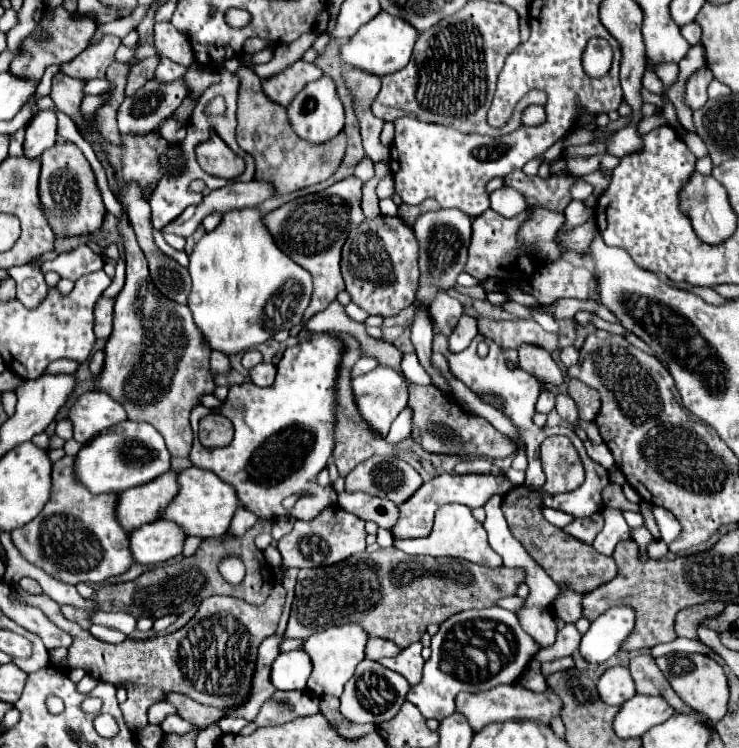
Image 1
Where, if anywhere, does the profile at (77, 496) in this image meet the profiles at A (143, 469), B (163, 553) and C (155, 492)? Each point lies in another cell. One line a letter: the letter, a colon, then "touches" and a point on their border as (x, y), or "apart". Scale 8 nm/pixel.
A: touches (84, 486)
B: touches (129, 549)
C: touches (117, 519)

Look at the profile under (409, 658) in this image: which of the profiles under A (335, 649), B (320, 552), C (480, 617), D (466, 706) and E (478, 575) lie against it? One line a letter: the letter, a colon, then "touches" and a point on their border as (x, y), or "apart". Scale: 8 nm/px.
A: apart
B: apart
C: touches (422, 674)
D: apart
E: touches (410, 644)

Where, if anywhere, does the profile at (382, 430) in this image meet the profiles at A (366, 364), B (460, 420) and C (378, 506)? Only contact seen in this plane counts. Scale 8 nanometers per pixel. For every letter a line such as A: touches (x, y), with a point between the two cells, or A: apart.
A: touches (365, 373)
B: touches (407, 392)
C: apart

